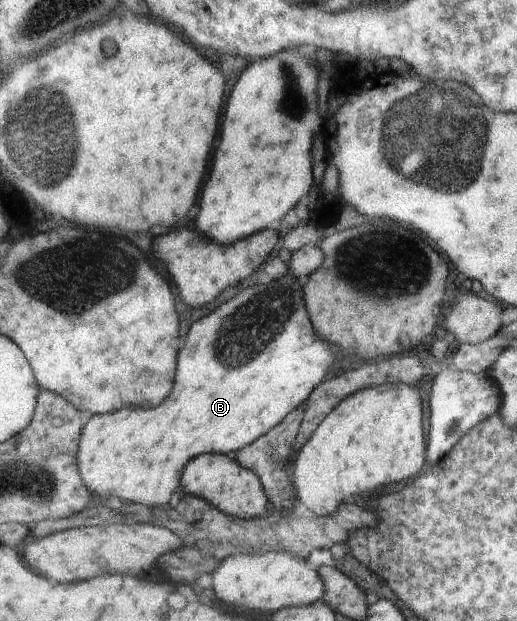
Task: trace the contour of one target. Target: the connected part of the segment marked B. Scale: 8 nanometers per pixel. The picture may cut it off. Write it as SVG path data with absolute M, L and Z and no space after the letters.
M291 271L285 272L281 279L270 281L266 285L250 285L249 287L239 289L235 293L235 298L225 302L221 308L217 308L213 314L209 314L207 318L199 320L193 324L187 346L183 348L183 352L179 354L179 372L177 372L177 380L175 380L175 388L171 392L171 396L159 406L159 408L125 408L121 412L115 414L107 414L107 416L93 415L88 417L88 423L83 428L82 439L79 440L79 472L82 473L83 482L87 484L87 488L91 492L95 492L97 499L103 503L107 496L111 494L119 496L124 502L140 503L149 507L163 507L171 502L173 494L181 493L183 468L191 463L193 458L204 456L205 454L221 454L235 456L243 448L255 443L261 436L271 432L271 428L282 423L287 415L295 409L306 403L309 392L323 380L329 364L333 362L333 354L329 350L329 346L319 340L307 320L305 314L305 302L303 297L304 281L295 278Z

